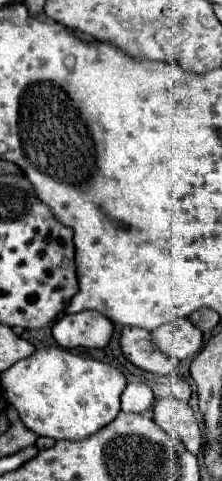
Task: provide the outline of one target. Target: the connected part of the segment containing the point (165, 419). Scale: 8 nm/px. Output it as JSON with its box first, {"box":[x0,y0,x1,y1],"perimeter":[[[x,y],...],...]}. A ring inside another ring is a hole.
{"box":[155,398,201,452],"perimeter":[[[165,398],[165,404],[155,404],[155,418],[161,428],[165,428],[169,434],[177,434],[185,448],[189,452],[197,450],[201,446],[201,430],[197,424],[197,418],[189,404],[181,404],[173,398]]]}

